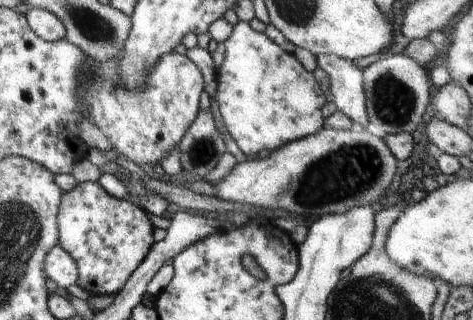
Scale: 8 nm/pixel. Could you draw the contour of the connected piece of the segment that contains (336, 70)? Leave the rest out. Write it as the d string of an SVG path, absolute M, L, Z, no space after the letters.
M321 53L315 56L317 67L330 78L332 101L338 111L352 120L355 127L368 127L366 98L363 88L362 71L353 62L335 55Z

